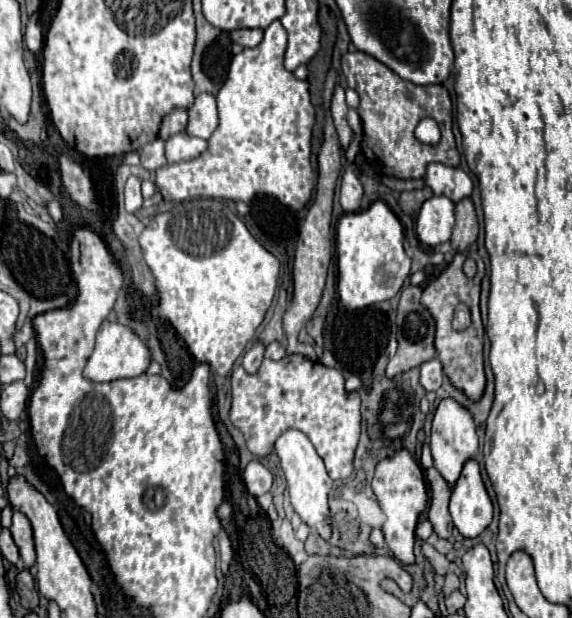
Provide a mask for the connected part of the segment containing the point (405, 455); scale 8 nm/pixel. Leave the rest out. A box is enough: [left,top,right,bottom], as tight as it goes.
[372,449,428,565]

